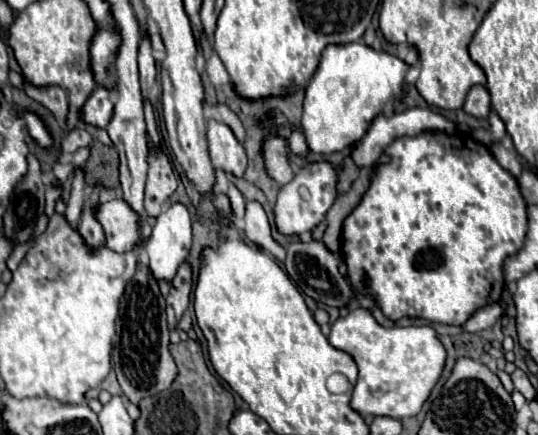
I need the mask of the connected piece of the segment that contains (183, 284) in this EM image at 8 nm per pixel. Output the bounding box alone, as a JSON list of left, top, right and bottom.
[166,261,192,327]

